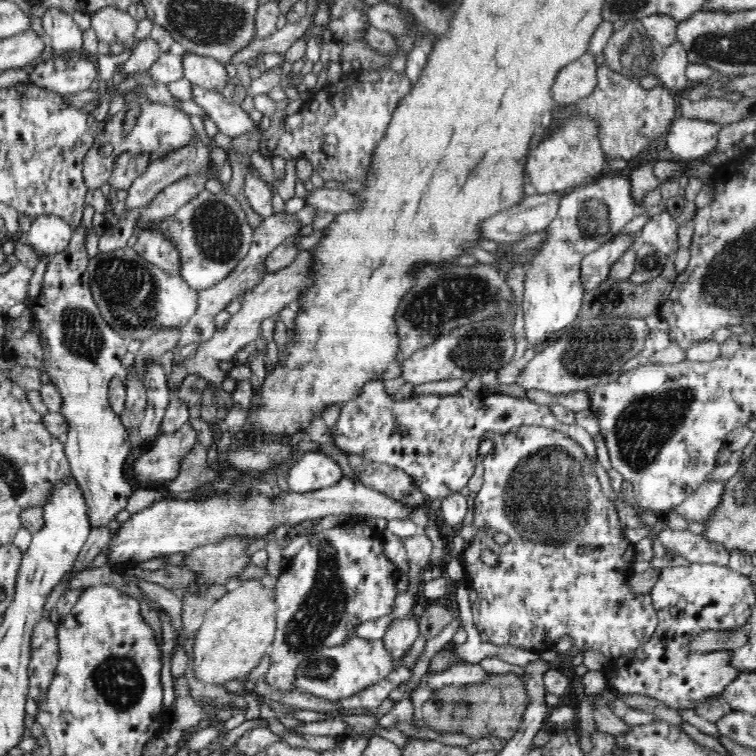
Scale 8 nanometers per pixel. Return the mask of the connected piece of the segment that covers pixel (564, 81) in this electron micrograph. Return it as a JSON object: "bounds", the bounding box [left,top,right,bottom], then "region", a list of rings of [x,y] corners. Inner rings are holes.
{"bounds":[552,52,598,107],"region":[[[587,52],[560,69],[552,84],[552,99],[557,107],[577,103],[592,94],[598,84],[597,66],[594,53]]]}

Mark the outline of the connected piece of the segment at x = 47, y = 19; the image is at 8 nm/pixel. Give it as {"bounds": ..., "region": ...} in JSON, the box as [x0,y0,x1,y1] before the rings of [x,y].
{"bounds":[43,7,85,54],"region":[[[50,7],[44,15],[43,31],[46,32],[46,38],[50,40],[52,54],[76,54],[85,52],[83,47],[83,31],[72,19],[72,15],[60,11],[56,7]]]}

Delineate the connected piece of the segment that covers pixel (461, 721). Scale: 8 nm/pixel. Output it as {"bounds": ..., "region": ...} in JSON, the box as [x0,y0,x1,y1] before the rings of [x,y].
{"bounds":[419,673,527,740],"region":[[[488,673],[484,682],[472,684],[450,684],[436,688],[432,700],[424,702],[419,715],[430,729],[436,733],[464,733],[474,740],[495,736],[506,740],[516,736],[522,726],[525,708],[527,707],[527,692],[525,691],[525,676],[520,679],[516,673]]]}

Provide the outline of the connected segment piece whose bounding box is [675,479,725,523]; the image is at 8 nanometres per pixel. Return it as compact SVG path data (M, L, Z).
M705 479L675 510L687 521L706 522L720 504L724 487L725 481Z

